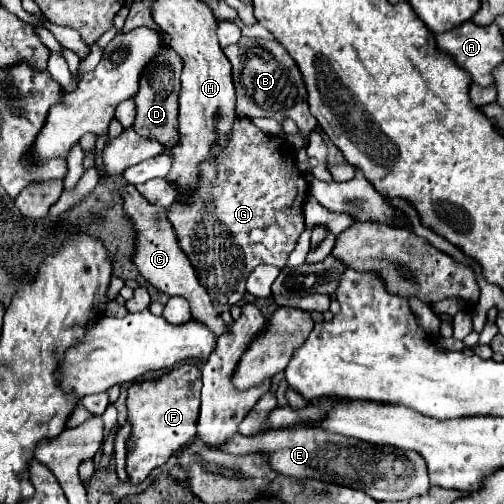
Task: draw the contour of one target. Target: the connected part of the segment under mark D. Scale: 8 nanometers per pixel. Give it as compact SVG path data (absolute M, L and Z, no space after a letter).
M164 50L156 60L144 68L140 78L140 90L134 96L136 102L136 120L134 130L144 136L158 140L166 150L174 148L180 142L178 132L178 94L180 94L180 74L182 74L182 60L176 56L174 50Z

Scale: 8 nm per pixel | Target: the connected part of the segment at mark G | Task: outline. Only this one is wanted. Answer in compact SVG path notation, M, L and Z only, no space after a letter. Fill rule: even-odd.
M236 118L228 134L228 142L222 148L212 144L212 156L200 164L200 176L196 192L186 200L172 202L168 208L168 220L172 222L180 248L192 262L200 284L206 288L216 304L234 306L242 300L246 292L248 274L260 264L272 264L278 268L286 266L290 252L306 228L304 220L304 200L308 196L308 182L296 168L296 156L292 146L280 138L258 130L248 118Z

